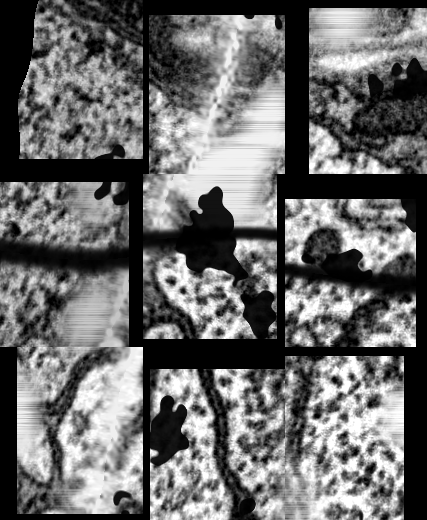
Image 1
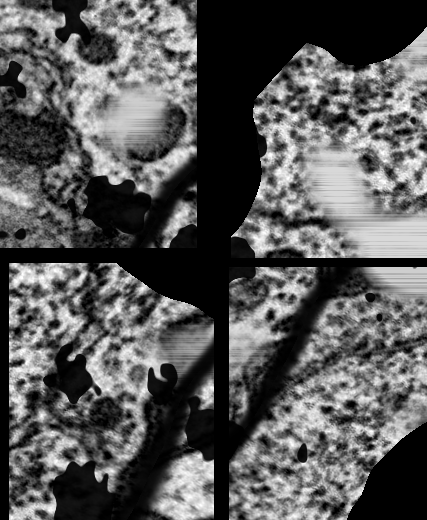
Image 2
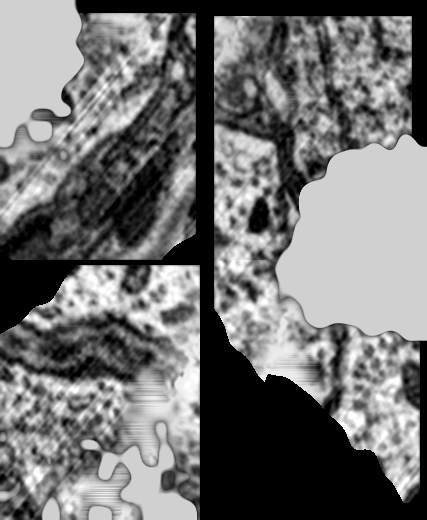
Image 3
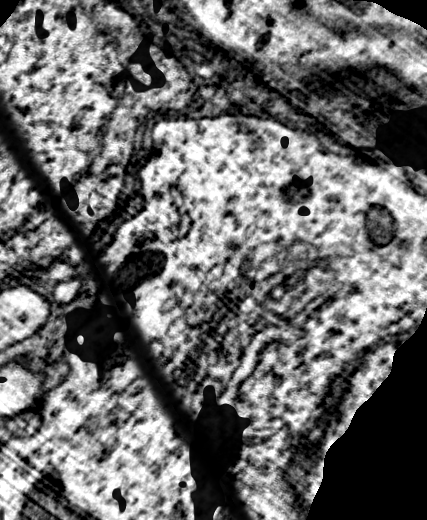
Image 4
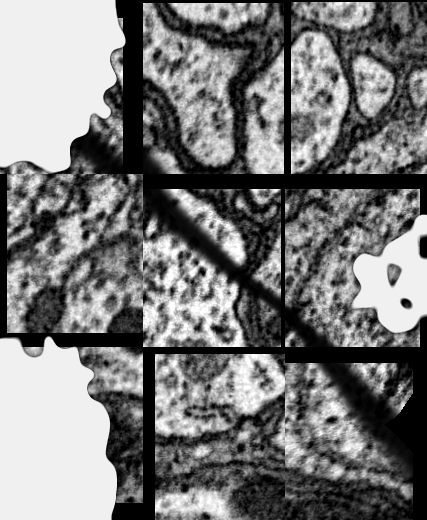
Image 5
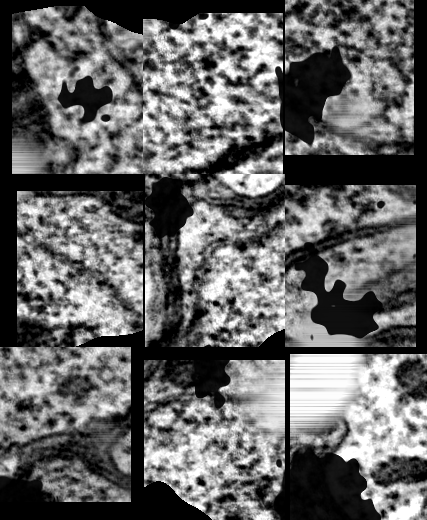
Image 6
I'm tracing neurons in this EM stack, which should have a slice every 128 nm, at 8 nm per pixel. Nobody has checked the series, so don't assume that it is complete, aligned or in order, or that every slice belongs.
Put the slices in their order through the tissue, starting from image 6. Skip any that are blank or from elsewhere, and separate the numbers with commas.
6, 2, 1, 5, 3, 4

